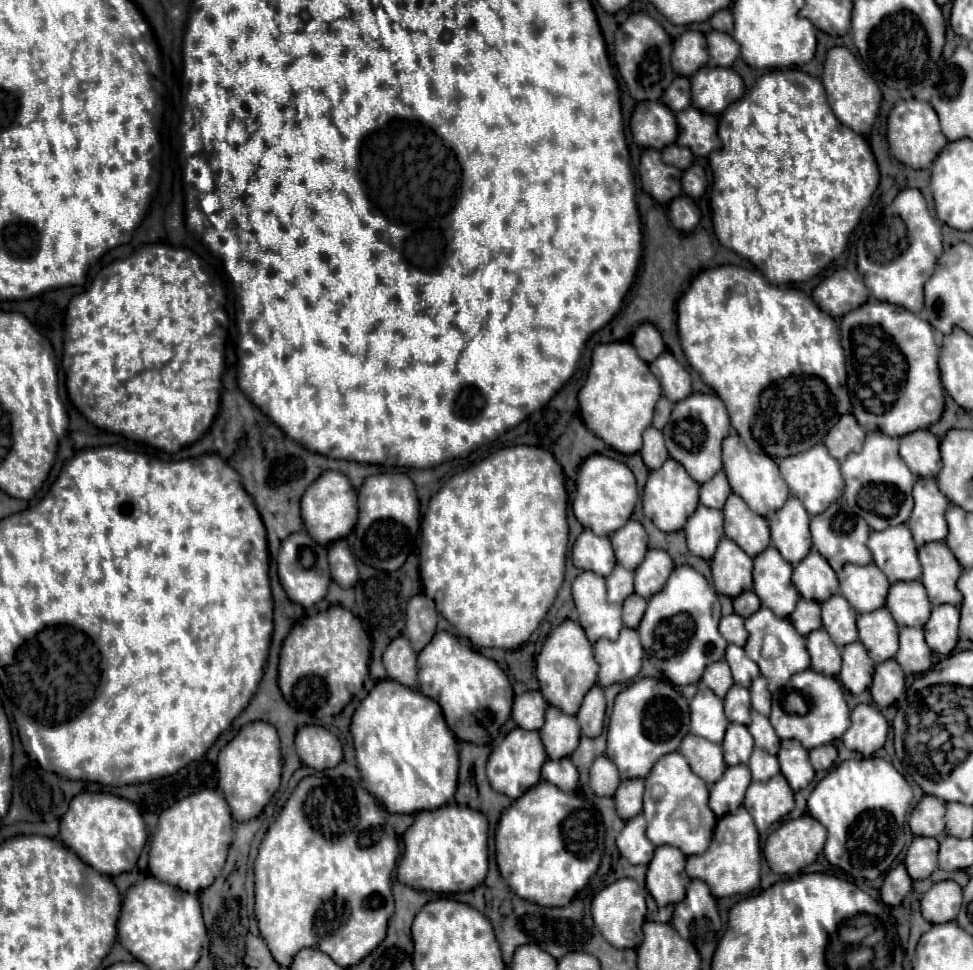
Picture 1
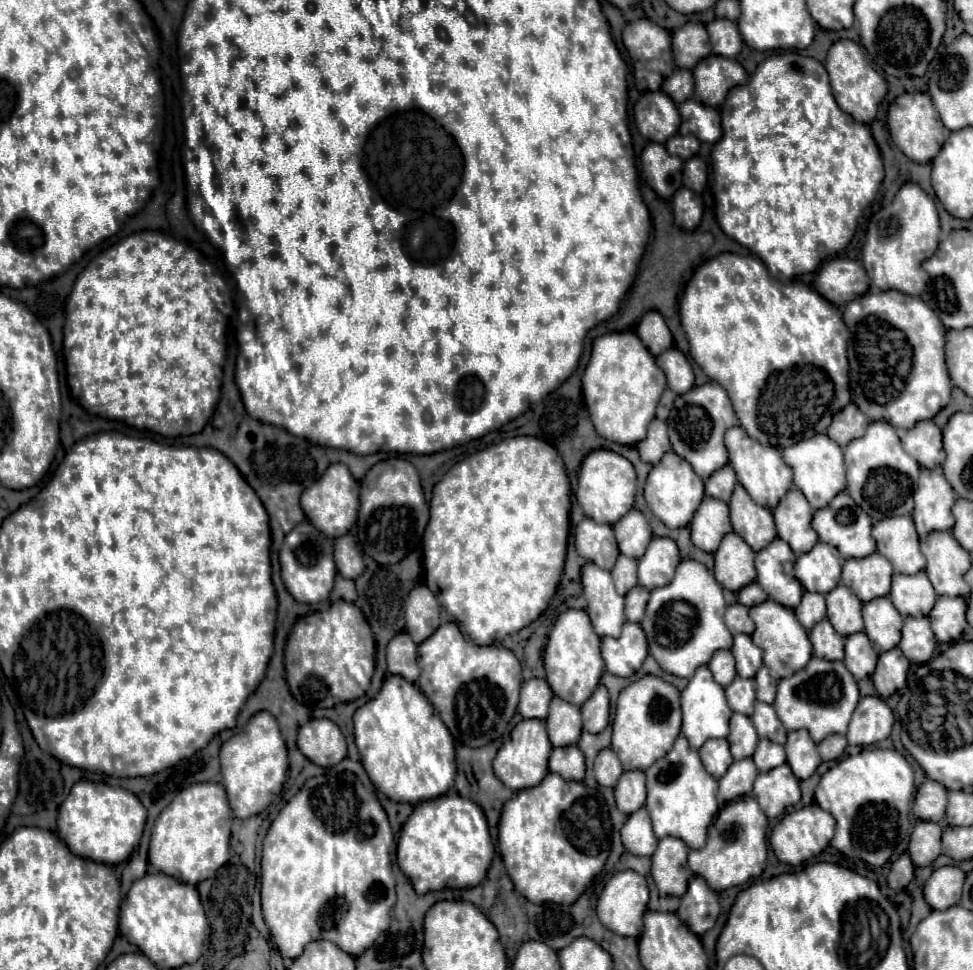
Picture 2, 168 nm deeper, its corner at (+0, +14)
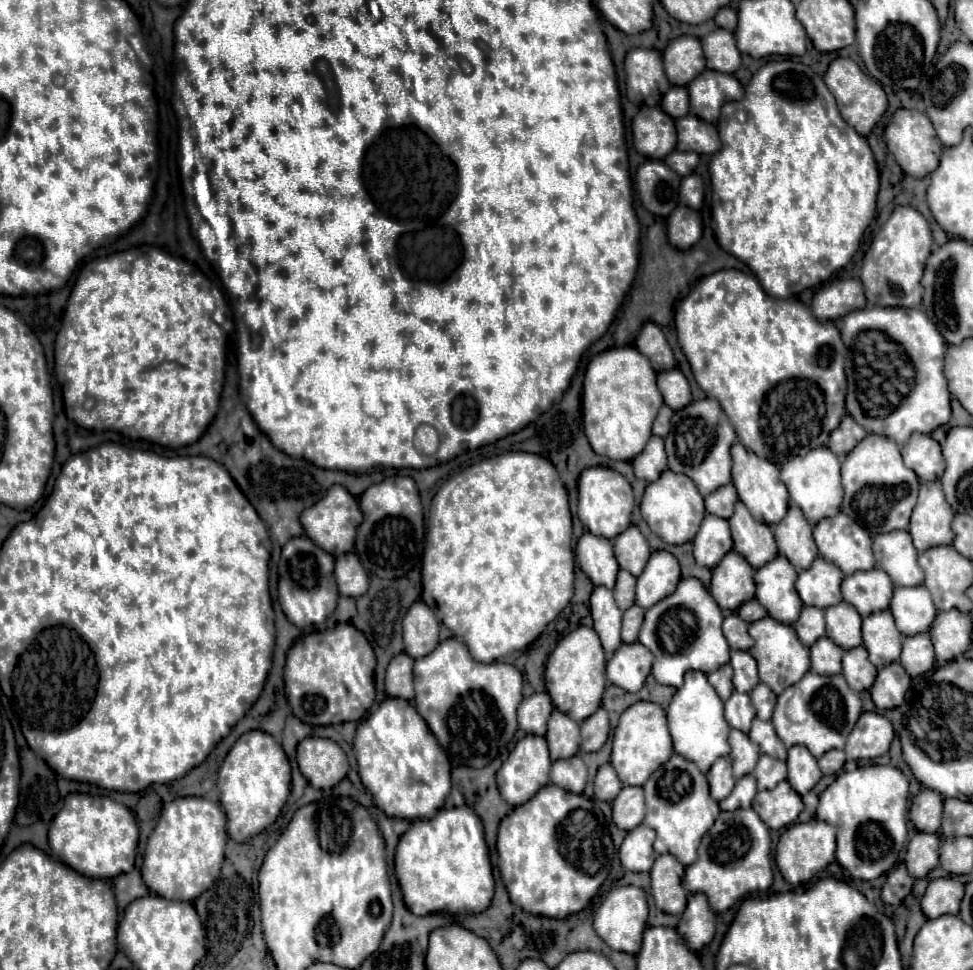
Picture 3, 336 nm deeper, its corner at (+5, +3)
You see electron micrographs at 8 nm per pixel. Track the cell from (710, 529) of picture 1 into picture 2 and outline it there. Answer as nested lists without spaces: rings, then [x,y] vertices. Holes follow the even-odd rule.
[[[706,495],[690,521],[692,543],[702,551],[714,553],[722,537],[730,531],[732,531],[732,525],[728,517],[728,503],[716,501],[714,497]]]

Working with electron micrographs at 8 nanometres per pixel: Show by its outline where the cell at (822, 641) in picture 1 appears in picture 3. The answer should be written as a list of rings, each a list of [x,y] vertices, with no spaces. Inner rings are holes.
[[[823,636],[809,648],[809,652],[813,672],[819,672],[821,676],[835,676],[841,672],[841,658],[845,650],[839,648],[835,642]]]

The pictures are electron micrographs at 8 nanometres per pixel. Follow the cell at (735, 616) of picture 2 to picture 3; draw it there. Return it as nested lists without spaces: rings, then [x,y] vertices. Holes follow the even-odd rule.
[[[731,614],[723,620],[723,634],[733,650],[749,650],[751,644],[755,644],[747,632],[747,622],[737,614]]]

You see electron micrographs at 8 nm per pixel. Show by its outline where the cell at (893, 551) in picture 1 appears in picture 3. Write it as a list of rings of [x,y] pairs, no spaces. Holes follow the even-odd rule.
[[[907,530],[879,534],[873,540],[877,564],[891,576],[895,586],[923,584],[923,570],[917,564],[917,552]]]

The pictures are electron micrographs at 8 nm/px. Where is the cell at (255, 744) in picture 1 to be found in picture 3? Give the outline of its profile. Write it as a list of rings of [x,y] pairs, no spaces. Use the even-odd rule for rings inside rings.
[[[261,730],[243,734],[227,752],[221,768],[217,788],[221,792],[221,806],[227,814],[227,832],[233,842],[245,842],[251,836],[265,832],[279,816],[291,792],[291,766],[283,748]]]

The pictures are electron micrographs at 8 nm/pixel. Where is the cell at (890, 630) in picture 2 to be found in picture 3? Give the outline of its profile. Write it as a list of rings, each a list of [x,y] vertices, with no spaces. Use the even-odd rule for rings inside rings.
[[[889,610],[863,618],[863,644],[869,652],[869,660],[877,668],[885,668],[887,664],[899,660],[901,642],[903,636],[895,628],[895,620]]]

